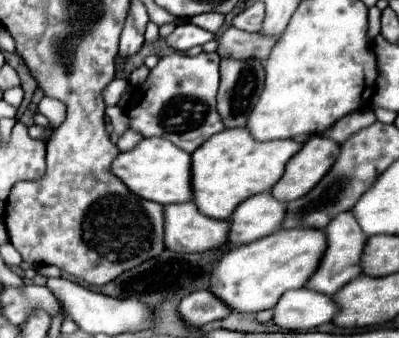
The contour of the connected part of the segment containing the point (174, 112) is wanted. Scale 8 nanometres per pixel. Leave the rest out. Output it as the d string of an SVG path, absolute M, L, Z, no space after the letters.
M180 52L162 56L150 70L146 82L134 92L134 98L126 110L130 116L130 128L140 132L144 138L166 138L192 154L210 136L224 130L220 114L216 112L216 90L220 80L218 66L220 58L216 52L200 52L194 58L182 56Z

